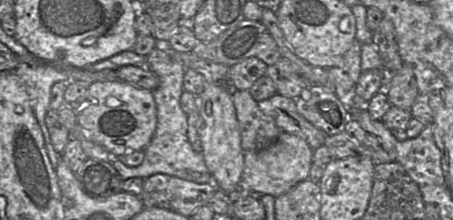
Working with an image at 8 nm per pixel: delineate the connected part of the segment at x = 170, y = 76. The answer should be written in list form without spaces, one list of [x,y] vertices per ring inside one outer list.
[[[157,41],[157,46],[147,56],[147,69],[153,71],[159,78],[159,86],[153,90],[157,111],[156,131],[144,149],[145,157],[139,166],[130,167],[121,160],[114,159],[113,167],[123,181],[133,177],[146,179],[154,174],[167,174],[195,183],[215,184],[215,179],[210,175],[202,153],[196,152],[188,140],[188,115],[180,105],[186,68],[172,59],[170,46]]]

